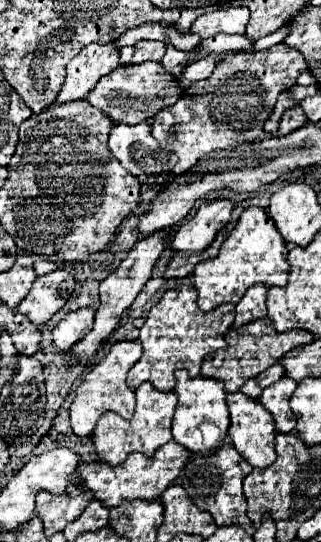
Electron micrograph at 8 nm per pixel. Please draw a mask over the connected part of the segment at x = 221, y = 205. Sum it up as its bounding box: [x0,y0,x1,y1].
[169,199,235,255]

